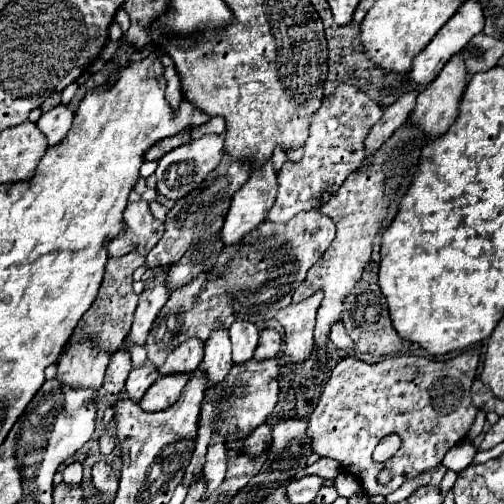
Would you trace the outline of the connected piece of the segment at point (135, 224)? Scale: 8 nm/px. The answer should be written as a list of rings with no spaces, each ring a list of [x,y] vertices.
[[[143,199],[137,203],[129,203],[123,217],[127,229],[109,243],[109,255],[121,257],[129,251],[147,255],[153,249],[155,241],[159,241],[159,237],[163,235],[163,223],[151,215],[149,203]]]

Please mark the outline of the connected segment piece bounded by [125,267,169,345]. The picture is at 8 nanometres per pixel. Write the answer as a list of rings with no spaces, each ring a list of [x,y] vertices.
[[[165,267],[165,273],[163,275],[145,281],[145,289],[139,295],[139,305],[135,309],[133,327],[131,327],[129,335],[125,337],[125,343],[127,345],[145,345],[147,333],[149,333],[149,329],[151,329],[157,313],[163,309],[163,305],[169,299],[167,287],[163,285],[163,279],[167,275],[167,269],[169,267]]]

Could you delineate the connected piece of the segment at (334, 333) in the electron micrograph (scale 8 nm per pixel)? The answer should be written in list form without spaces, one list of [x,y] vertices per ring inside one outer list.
[[[337,321],[337,323],[331,327],[329,339],[331,339],[331,343],[333,343],[337,349],[343,349],[343,351],[353,349],[353,341],[351,341],[351,337],[347,335],[347,331],[345,331],[345,327],[343,327],[341,321]]]

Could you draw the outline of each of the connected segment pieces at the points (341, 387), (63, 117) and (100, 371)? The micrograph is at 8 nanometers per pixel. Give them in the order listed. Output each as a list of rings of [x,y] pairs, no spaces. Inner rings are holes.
[[[465,351],[447,361],[433,361],[427,357],[405,357],[405,355],[387,357],[385,361],[373,365],[351,357],[339,361],[325,383],[325,389],[321,393],[315,411],[307,419],[307,437],[311,437],[313,453],[339,461],[343,471],[359,479],[367,495],[393,493],[403,481],[415,479],[423,471],[437,467],[443,455],[467,435],[469,427],[477,417],[477,409],[475,405],[471,405],[471,383],[475,379],[477,365],[479,365],[477,351]],[[389,433],[397,433],[401,437],[401,447],[389,461],[375,463],[371,459],[371,453],[377,447],[377,443]],[[379,469],[389,469],[393,473],[391,483],[385,487],[377,483]]]
[[[59,103],[57,107],[39,117],[37,127],[45,133],[49,145],[57,145],[69,133],[71,121],[73,121],[73,111],[67,105]]]
[[[89,341],[77,343],[63,353],[57,365],[57,381],[71,389],[99,391],[109,357],[109,353]]]

